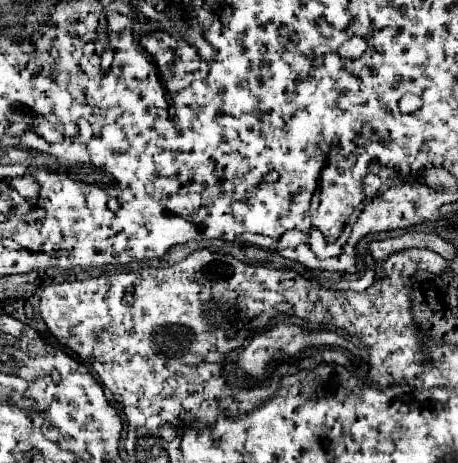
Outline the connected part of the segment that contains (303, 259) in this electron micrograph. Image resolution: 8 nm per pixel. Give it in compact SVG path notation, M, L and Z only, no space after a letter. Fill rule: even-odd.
M297 246L293 250L285 250L283 256L289 258L289 260L295 260L295 262L301 262L303 266L307 266L311 270L329 270L329 272L335 272L335 270L339 270L339 272L355 272L357 270L355 262L351 260L353 250L351 252L345 250L337 260L319 260L319 258L315 258L315 254L311 252L309 246ZM343 258L347 258L345 260L347 266L343 264Z

